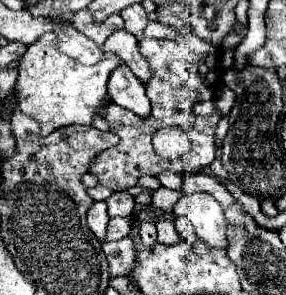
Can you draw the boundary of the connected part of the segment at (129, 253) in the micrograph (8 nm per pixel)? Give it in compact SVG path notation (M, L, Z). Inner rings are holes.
M125 237L121 241L113 241L113 243L105 243L103 251L109 261L109 275L111 277L127 275L131 271L133 263L135 263L135 249L133 249L131 237Z

